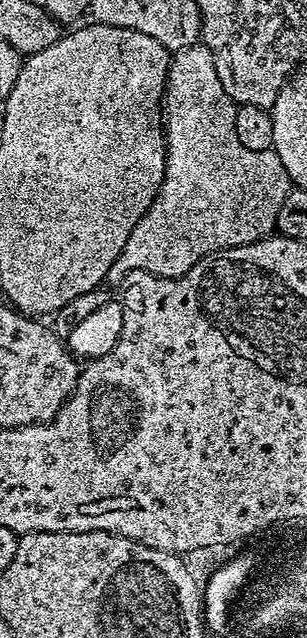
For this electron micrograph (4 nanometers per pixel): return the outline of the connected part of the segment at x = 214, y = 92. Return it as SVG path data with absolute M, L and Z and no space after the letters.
M204 42L172 53L163 97L163 131L165 134L165 173L163 182L143 218L135 222L131 238L127 238L113 272L124 278L131 270L147 270L156 276L182 276L202 256L224 248L247 246L274 235L279 206L287 198L291 181L283 162L272 150L247 150L235 134L238 105L223 90L211 50Z

